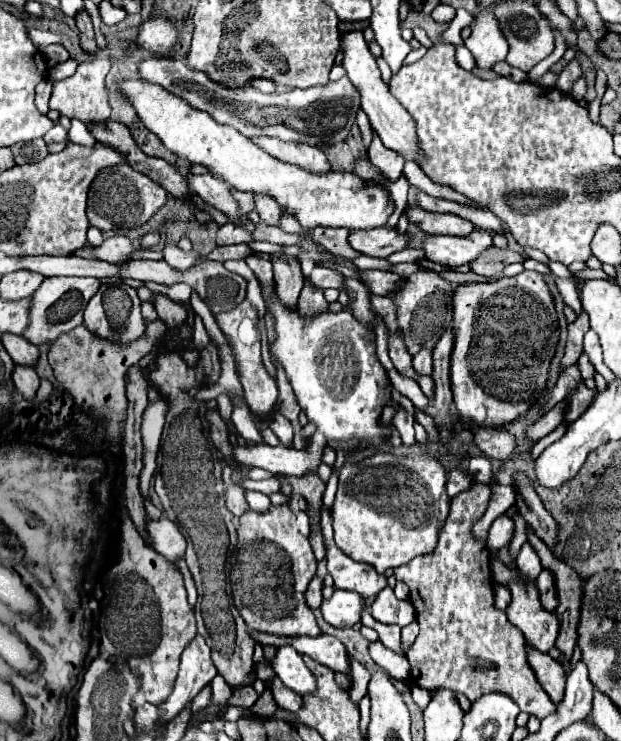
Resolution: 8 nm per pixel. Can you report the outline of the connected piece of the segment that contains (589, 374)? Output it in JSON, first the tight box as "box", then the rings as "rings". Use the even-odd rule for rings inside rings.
{"box":[578,352,596,380],"rings":[[[586,352],[580,356],[578,364],[580,364],[580,372],[582,372],[582,378],[584,378],[584,380],[586,380],[586,378],[594,378],[594,376],[596,376],[596,368],[594,368],[594,364],[590,362],[590,358],[588,358],[588,354],[586,354]]]}

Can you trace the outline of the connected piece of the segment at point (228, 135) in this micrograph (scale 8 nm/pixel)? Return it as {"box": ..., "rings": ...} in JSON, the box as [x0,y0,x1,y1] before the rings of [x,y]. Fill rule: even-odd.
{"box":[120,80,410,258],"rings":[[[144,80],[120,82],[120,90],[132,102],[144,126],[154,132],[170,152],[178,154],[190,164],[208,166],[214,176],[224,178],[236,190],[274,196],[278,204],[292,212],[304,228],[330,226],[356,230],[348,238],[350,246],[366,256],[376,258],[388,258],[390,254],[408,248],[410,236],[406,232],[400,234],[398,228],[386,226],[394,212],[394,200],[384,186],[364,182],[354,172],[314,174],[300,166],[280,162],[252,144],[238,130],[220,126],[212,116],[208,116],[208,112],[192,108],[186,100],[162,90],[158,84]]]}

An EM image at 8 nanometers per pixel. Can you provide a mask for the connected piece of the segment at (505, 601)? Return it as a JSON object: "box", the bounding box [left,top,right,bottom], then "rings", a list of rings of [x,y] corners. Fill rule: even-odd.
{"box":[494,584,512,610],"rings":[[[494,584],[494,606],[498,610],[506,610],[512,602],[512,596],[510,596],[510,590],[508,586],[502,586],[502,584]]]}

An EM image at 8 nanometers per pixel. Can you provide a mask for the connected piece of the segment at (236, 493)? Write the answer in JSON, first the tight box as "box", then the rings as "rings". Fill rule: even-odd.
{"box":[226,484,250,522],"rings":[[[230,484],[226,488],[226,506],[228,510],[234,514],[234,520],[238,522],[238,518],[250,508],[246,498],[244,498],[244,488],[238,486],[238,484]]]}

